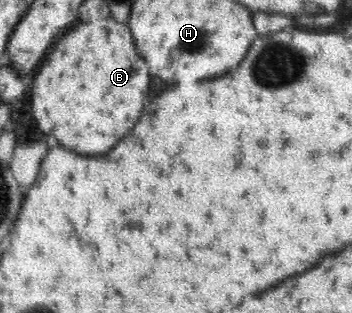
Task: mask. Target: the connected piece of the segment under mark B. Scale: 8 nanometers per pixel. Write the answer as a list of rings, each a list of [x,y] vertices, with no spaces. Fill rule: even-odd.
[[[112,18],[78,24],[46,54],[46,62],[40,70],[42,72],[35,72],[29,82],[28,97],[32,98],[32,116],[36,118],[42,132],[56,136],[62,146],[72,148],[78,154],[92,156],[108,152],[136,124],[144,108],[144,98],[150,92],[150,72],[134,48],[130,28]]]

